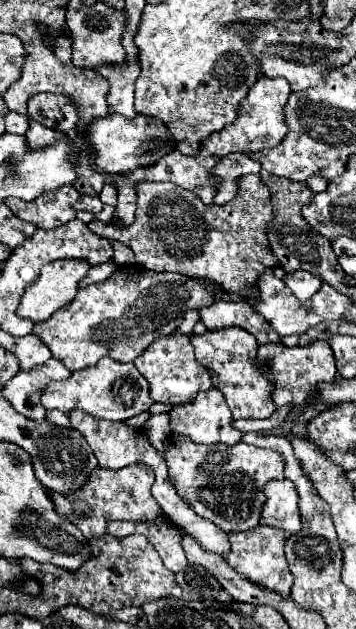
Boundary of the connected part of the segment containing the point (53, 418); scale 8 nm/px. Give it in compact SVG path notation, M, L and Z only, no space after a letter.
M48 411L46 419L48 419L50 425L58 425L60 429L74 429L72 423L68 421L68 415L66 415L66 413L60 413L60 411Z

